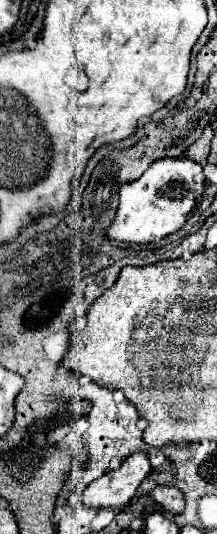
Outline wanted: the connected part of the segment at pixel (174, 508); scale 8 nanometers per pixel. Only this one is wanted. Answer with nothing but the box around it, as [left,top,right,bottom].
[150,484,184,514]

